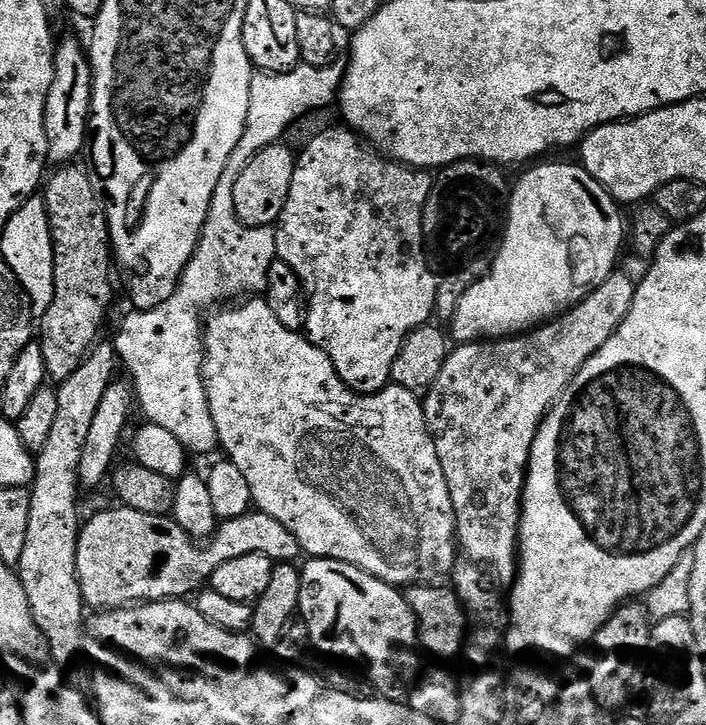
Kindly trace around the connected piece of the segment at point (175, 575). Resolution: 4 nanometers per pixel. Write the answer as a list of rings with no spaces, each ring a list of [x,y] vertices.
[[[125,506],[117,507],[108,508],[89,520],[87,517],[80,529],[76,547],[76,579],[80,582],[85,605],[92,610],[122,608],[133,602],[187,597],[187,592],[195,593],[203,589],[211,581],[214,570],[222,566],[222,562],[240,558],[242,554],[266,554],[266,558],[274,562],[292,562],[297,559],[295,556],[301,555],[298,538],[294,538],[294,534],[286,530],[278,518],[270,518],[270,514],[259,510],[249,510],[240,517],[221,519],[216,525],[216,531],[206,542],[199,544],[186,530],[182,530],[182,526],[178,526],[171,515],[159,516]]]

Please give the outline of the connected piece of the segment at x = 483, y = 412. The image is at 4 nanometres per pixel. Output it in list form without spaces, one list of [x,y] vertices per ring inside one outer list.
[[[616,270],[611,276],[605,278],[598,287],[593,288],[592,292],[579,304],[568,309],[563,315],[541,324],[539,327],[526,331],[523,334],[512,335],[505,339],[489,339],[487,342],[461,343],[449,351],[446,362],[442,366],[442,374],[432,383],[426,395],[423,397],[424,417],[428,423],[428,433],[432,435],[434,446],[438,450],[438,462],[442,462],[442,474],[446,474],[446,486],[450,490],[450,502],[454,506],[456,515],[456,539],[458,548],[469,559],[484,565],[491,570],[491,573],[504,584],[513,583],[518,571],[518,549],[519,549],[519,530],[521,509],[524,506],[524,484],[528,478],[528,464],[531,462],[532,447],[534,440],[540,429],[540,424],[545,416],[552,410],[552,405],[561,396],[568,384],[582,370],[582,366],[591,358],[601,346],[618,330],[618,326],[626,318],[630,306],[634,302],[637,281],[631,280],[626,273]]]

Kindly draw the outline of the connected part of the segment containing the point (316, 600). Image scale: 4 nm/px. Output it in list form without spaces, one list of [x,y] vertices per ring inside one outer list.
[[[330,558],[305,559],[300,568],[300,607],[299,619],[306,622],[308,639],[313,649],[325,652],[328,656],[337,656],[340,660],[349,660],[352,664],[361,664],[368,680],[377,688],[379,695],[385,700],[403,701],[418,679],[421,671],[421,649],[418,647],[416,631],[416,615],[410,610],[408,597],[397,585],[387,584],[362,570],[358,566],[350,566],[346,562],[338,562]]]

